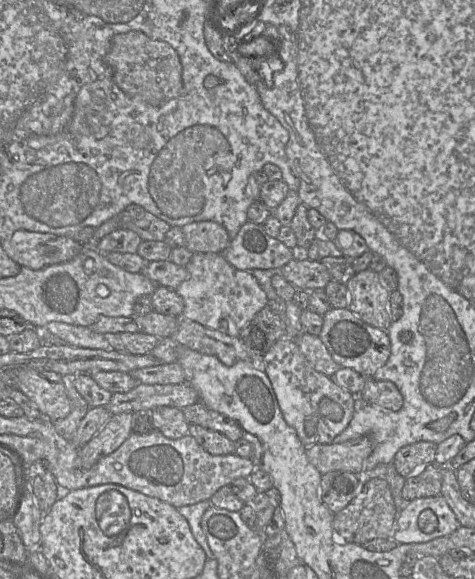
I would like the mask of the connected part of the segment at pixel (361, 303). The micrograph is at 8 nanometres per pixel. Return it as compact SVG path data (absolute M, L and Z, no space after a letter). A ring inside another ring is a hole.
M370 268L355 273L345 284L349 291L348 308L365 323L381 330L388 330L392 323L389 311L390 291L380 279L380 275Z

